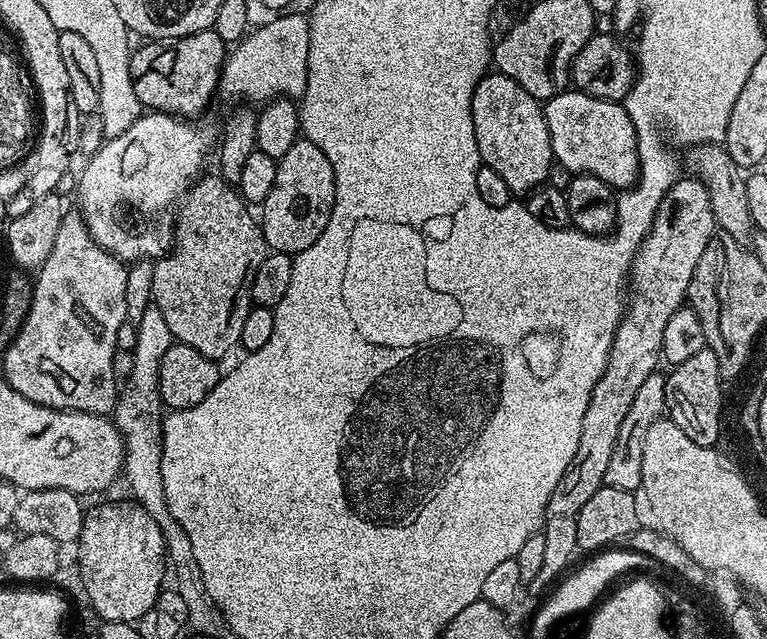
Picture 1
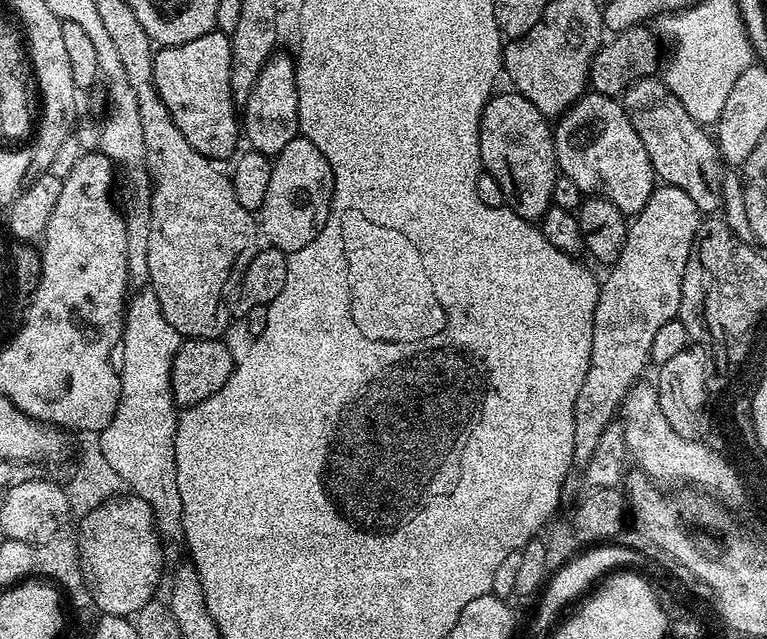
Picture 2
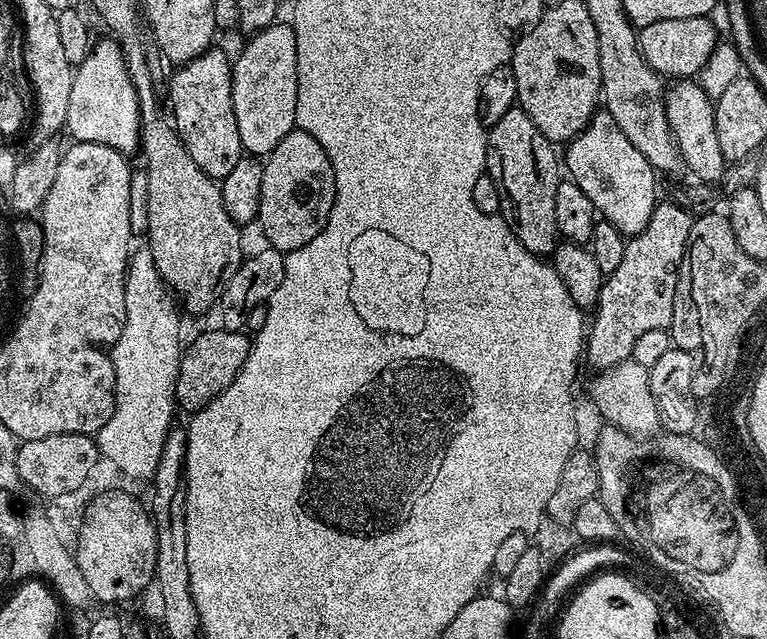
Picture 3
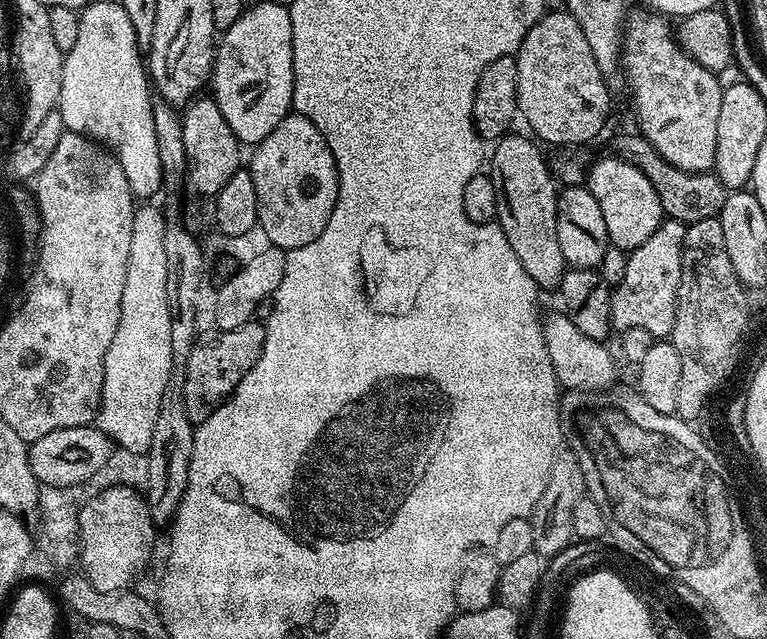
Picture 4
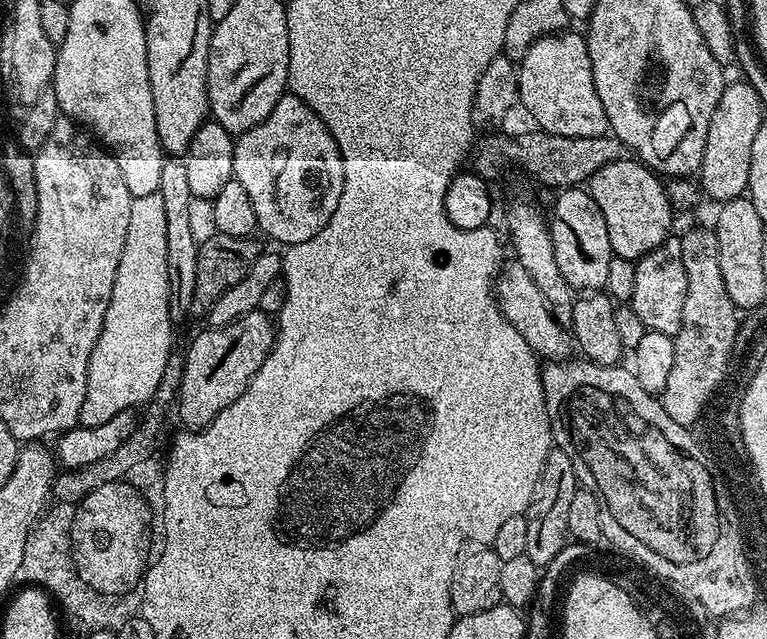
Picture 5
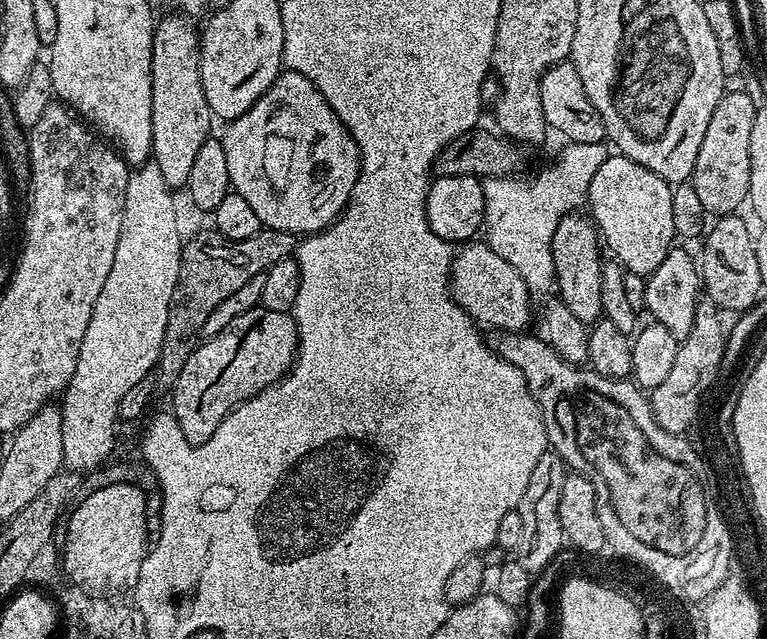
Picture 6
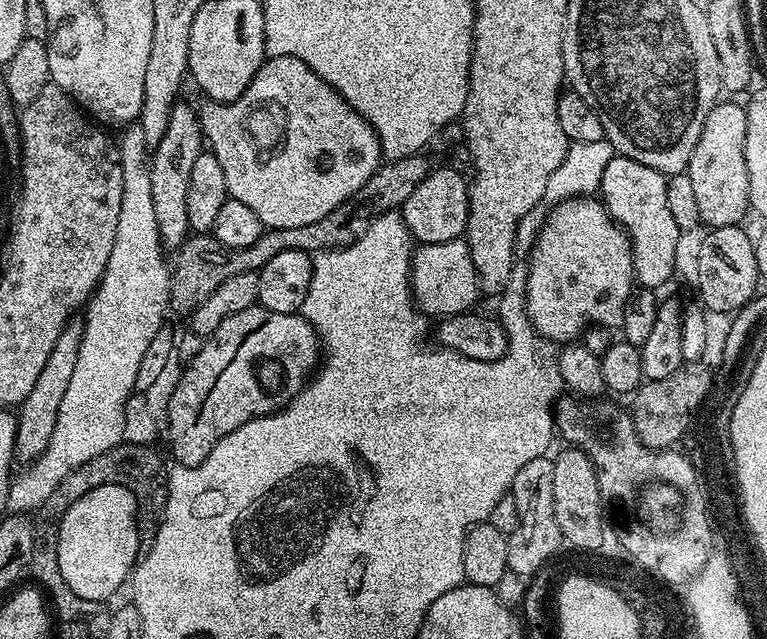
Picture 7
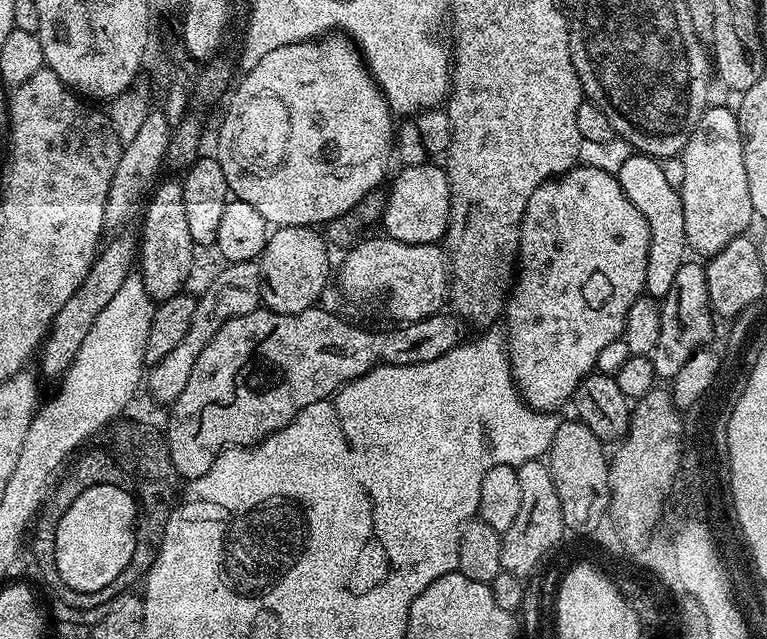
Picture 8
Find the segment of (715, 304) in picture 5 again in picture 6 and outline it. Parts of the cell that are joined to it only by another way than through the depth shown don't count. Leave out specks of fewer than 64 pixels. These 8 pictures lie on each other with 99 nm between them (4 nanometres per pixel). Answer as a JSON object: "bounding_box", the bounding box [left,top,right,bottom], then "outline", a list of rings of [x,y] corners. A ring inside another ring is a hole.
{"bounding_box":[650,298,726,430],"outline":[[[704,298],[697,303],[694,314],[694,326],[690,326],[690,334],[679,341],[680,349],[674,358],[674,367],[670,375],[659,386],[651,389],[650,403],[652,413],[662,430],[682,429],[696,412],[697,397],[701,389],[717,381],[720,374],[720,363],[724,361],[726,326],[720,321],[721,309],[711,300]]]}

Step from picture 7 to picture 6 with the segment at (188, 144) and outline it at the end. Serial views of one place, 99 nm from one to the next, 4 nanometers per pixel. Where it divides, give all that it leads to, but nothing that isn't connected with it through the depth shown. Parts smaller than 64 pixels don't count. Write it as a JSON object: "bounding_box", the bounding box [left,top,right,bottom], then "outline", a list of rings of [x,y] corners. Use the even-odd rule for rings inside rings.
{"bounding_box":[151,14,214,190],"outline":[[[168,14],[164,21],[155,25],[152,33],[152,155],[151,163],[162,170],[162,178],[173,190],[183,189],[190,178],[194,157],[198,149],[213,135],[214,117],[202,90],[200,69],[200,32],[193,21],[184,14]]]}

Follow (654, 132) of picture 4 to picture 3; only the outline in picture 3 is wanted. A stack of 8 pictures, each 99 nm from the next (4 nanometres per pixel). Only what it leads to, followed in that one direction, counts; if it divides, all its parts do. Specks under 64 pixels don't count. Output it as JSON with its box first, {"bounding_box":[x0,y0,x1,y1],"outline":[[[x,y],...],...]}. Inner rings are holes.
{"bounding_box":[664,78,726,184],"outline":[[[684,78],[673,84],[676,85],[672,89],[669,87],[664,97],[665,112],[683,163],[688,172],[696,172],[698,179],[705,180],[708,184],[716,184],[723,178],[726,161],[722,154],[722,146],[718,146],[715,103],[699,83],[691,79]]]}

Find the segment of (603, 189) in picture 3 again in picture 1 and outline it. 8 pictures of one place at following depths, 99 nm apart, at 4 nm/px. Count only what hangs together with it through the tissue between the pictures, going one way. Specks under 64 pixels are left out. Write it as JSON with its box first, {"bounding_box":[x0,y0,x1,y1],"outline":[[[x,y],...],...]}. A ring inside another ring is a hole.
{"bounding_box":[543,90,640,190],"outline":[[[565,90],[543,105],[552,139],[552,155],[572,174],[594,175],[613,190],[632,187],[640,175],[636,131],[623,103],[594,98],[585,92]]]}

